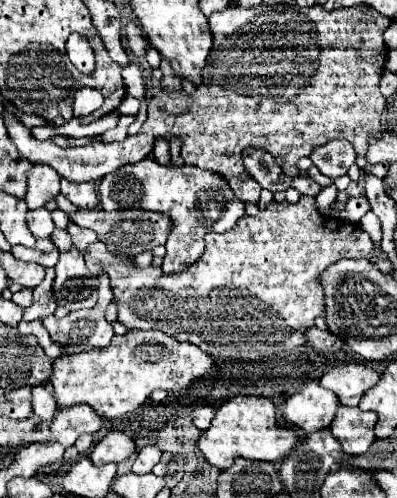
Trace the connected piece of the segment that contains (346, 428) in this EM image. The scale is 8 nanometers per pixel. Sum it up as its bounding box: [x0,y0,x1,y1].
[330,405,376,455]

